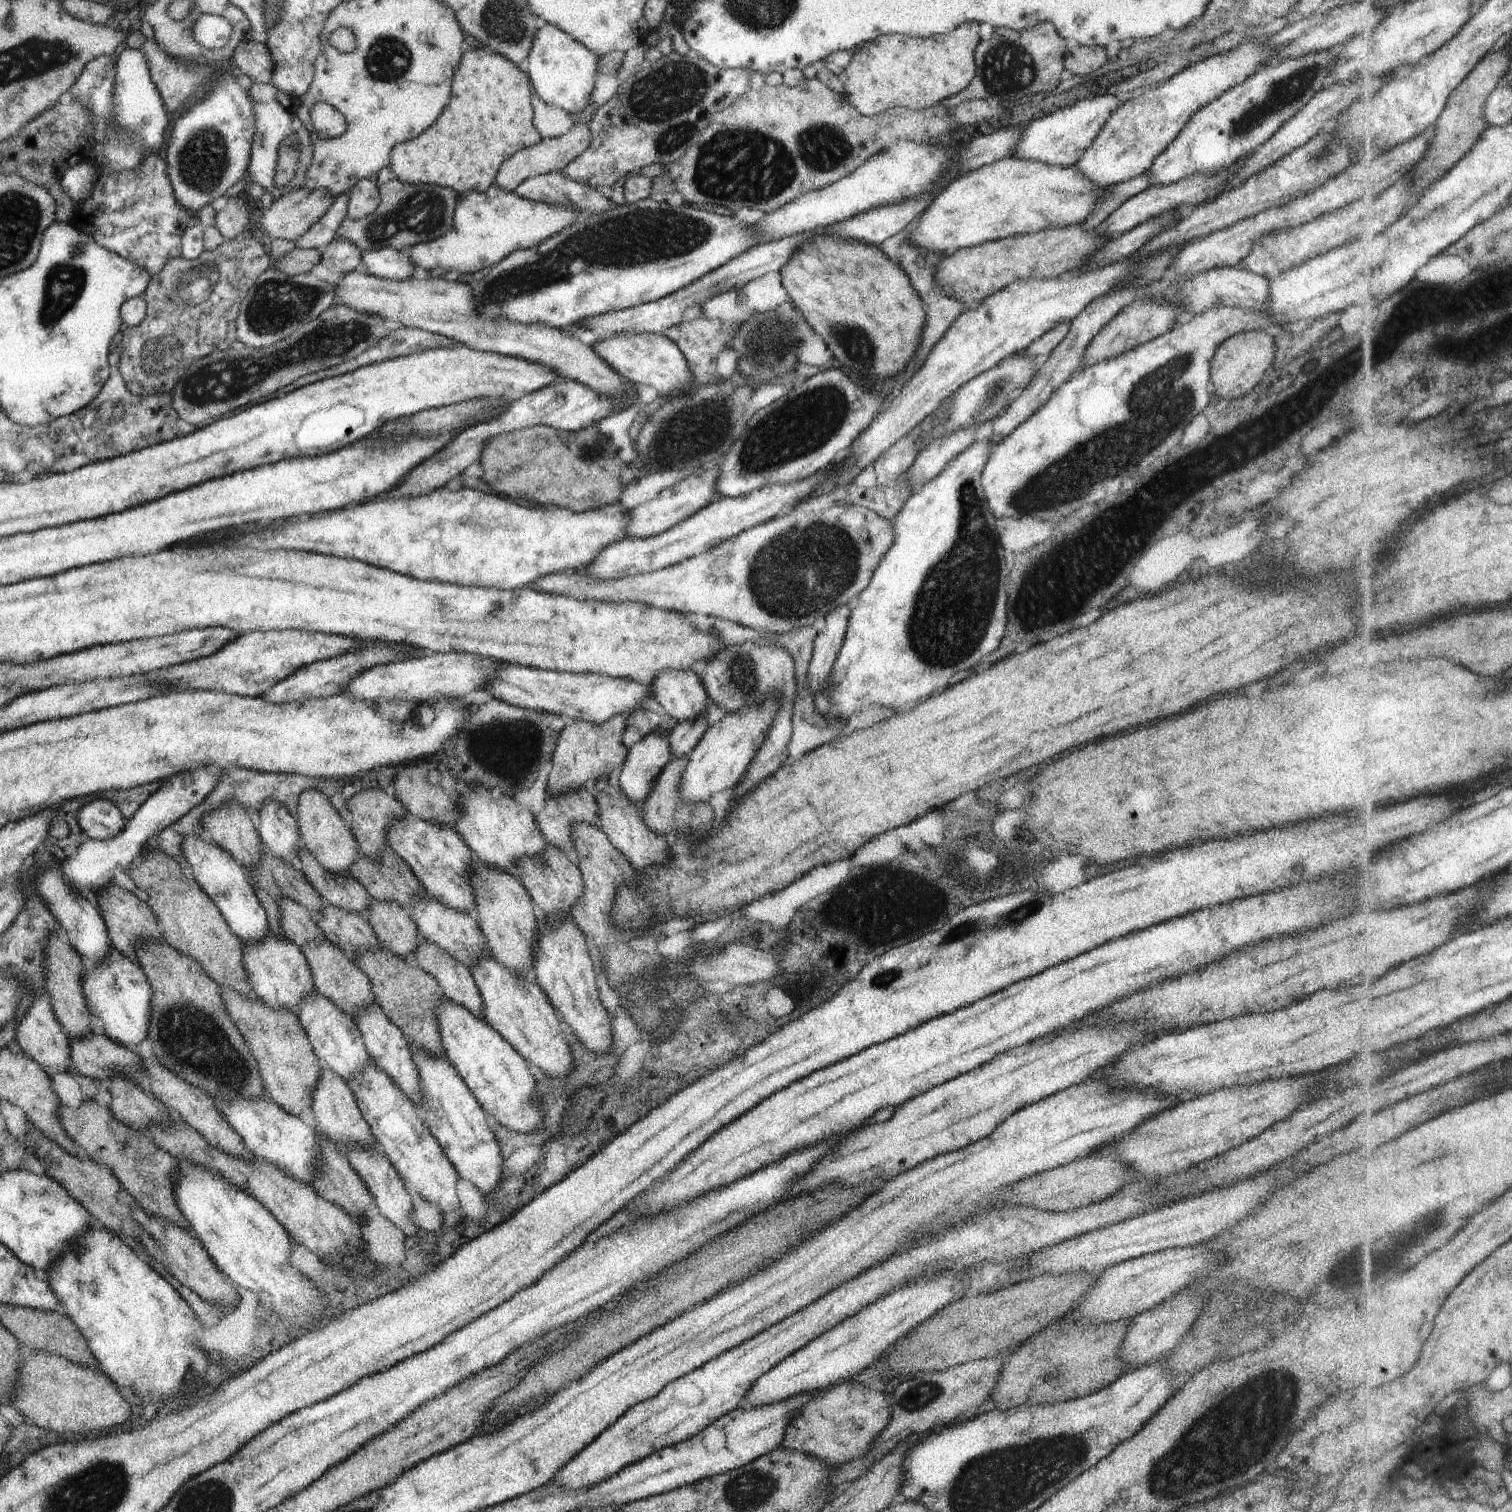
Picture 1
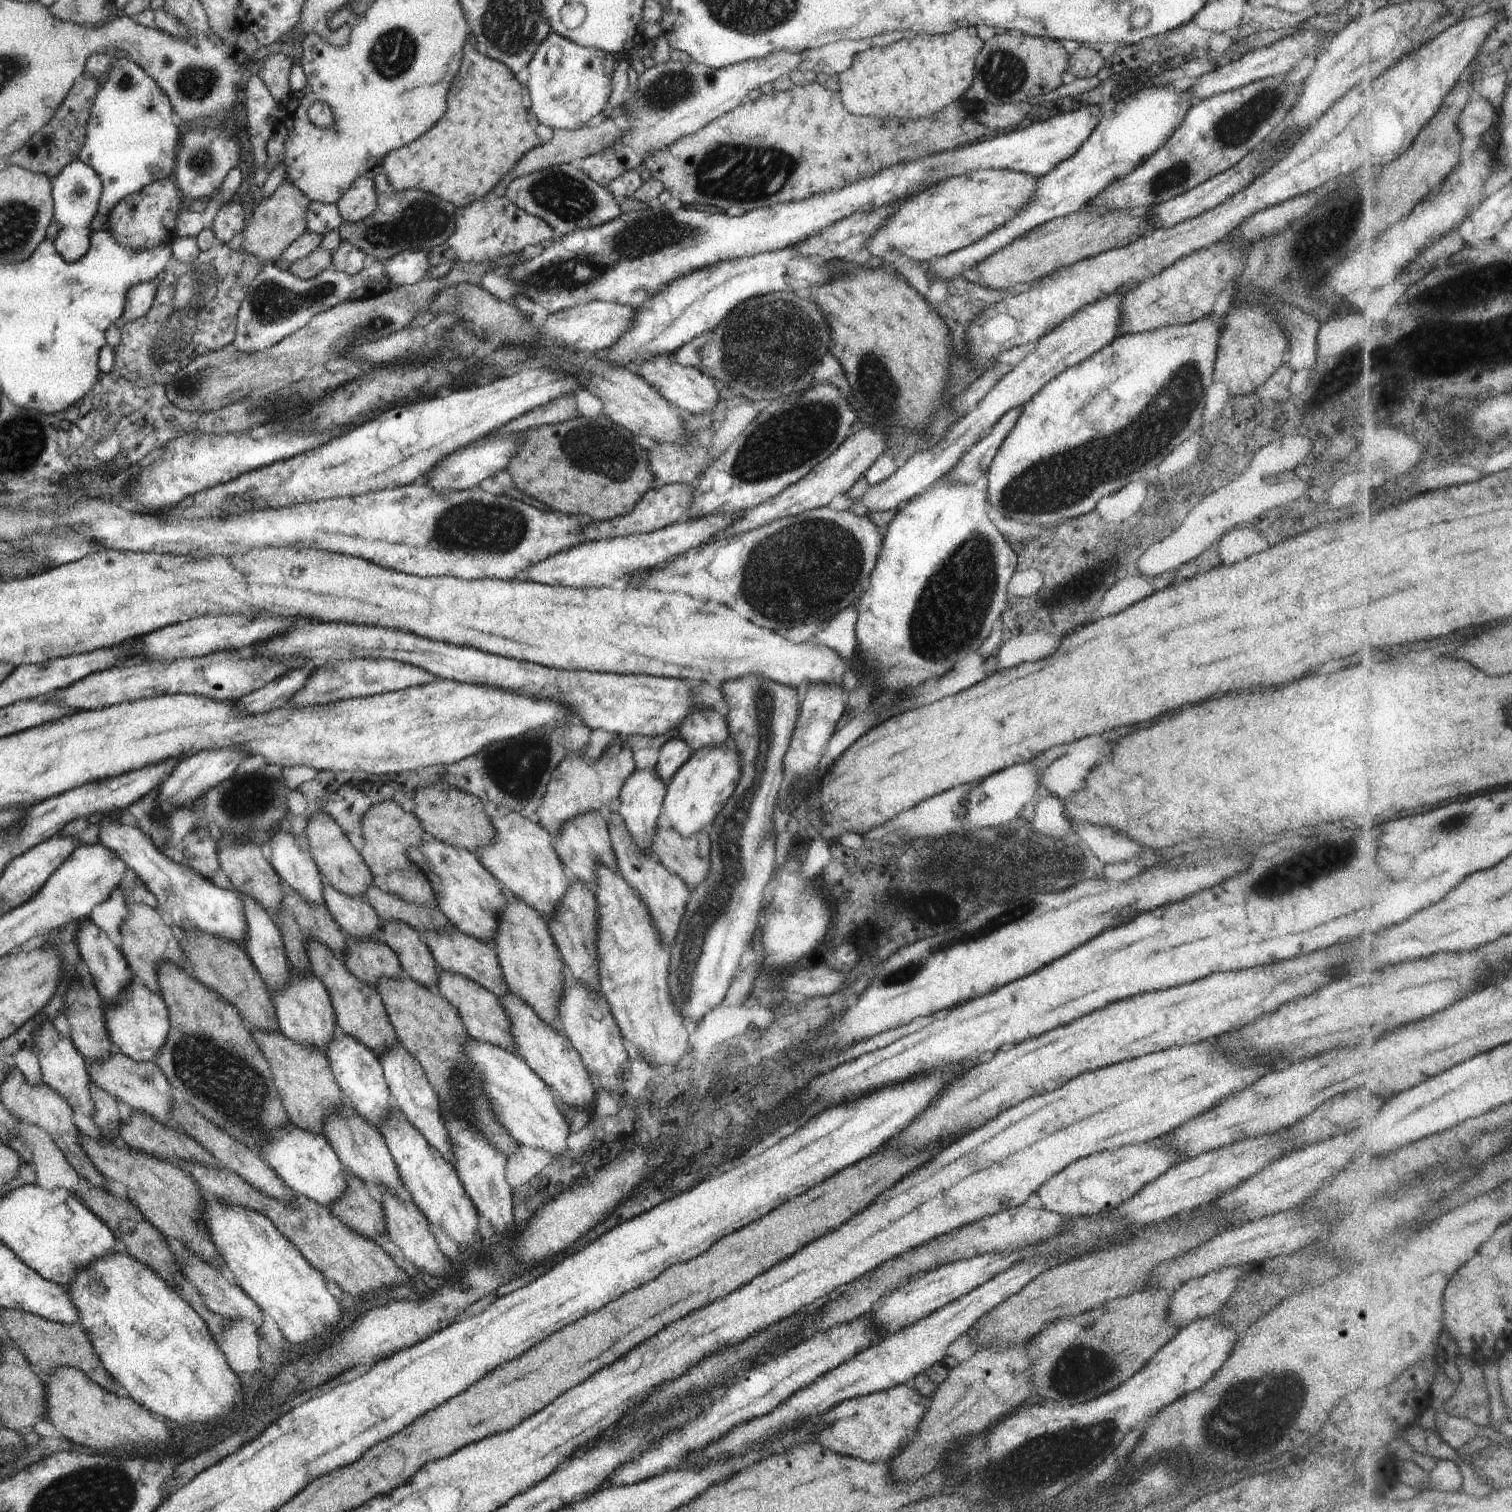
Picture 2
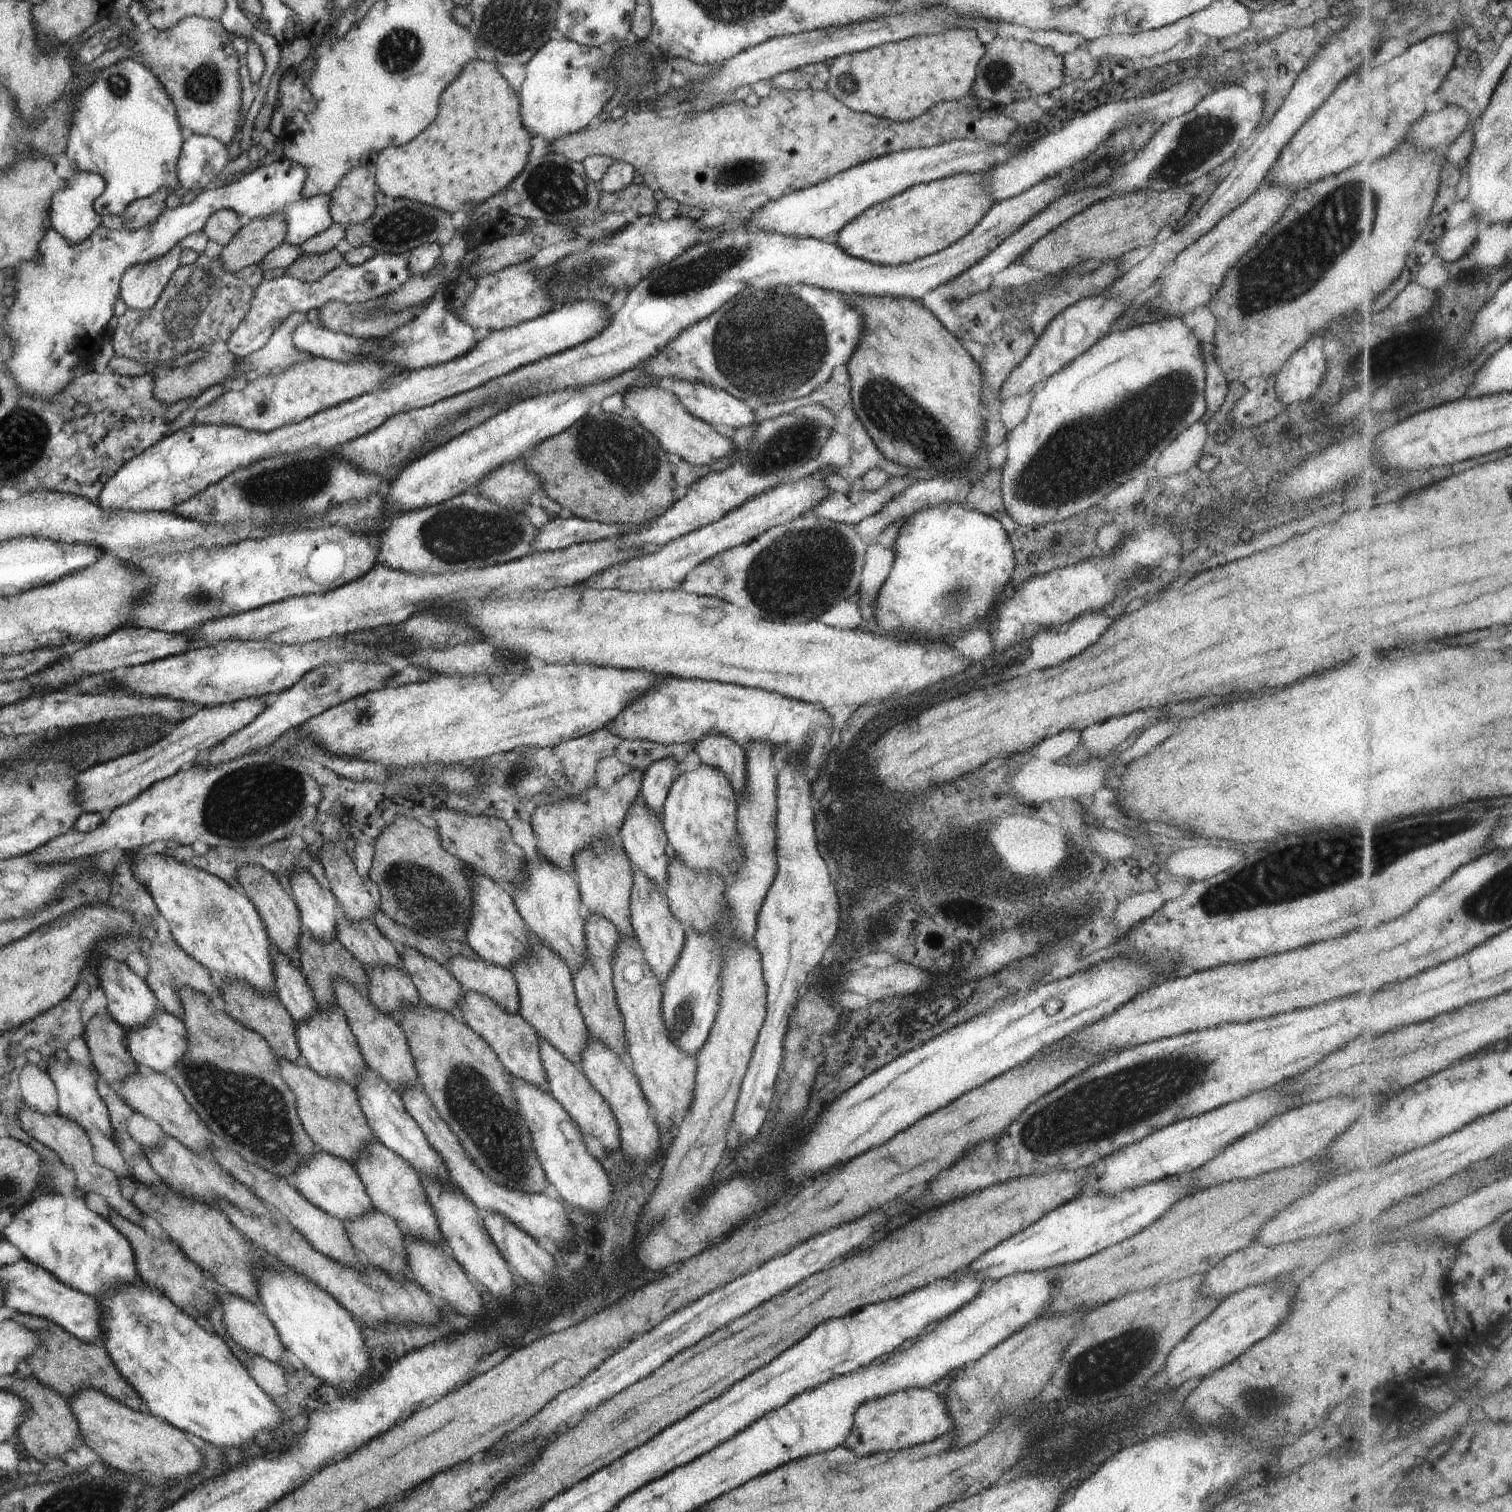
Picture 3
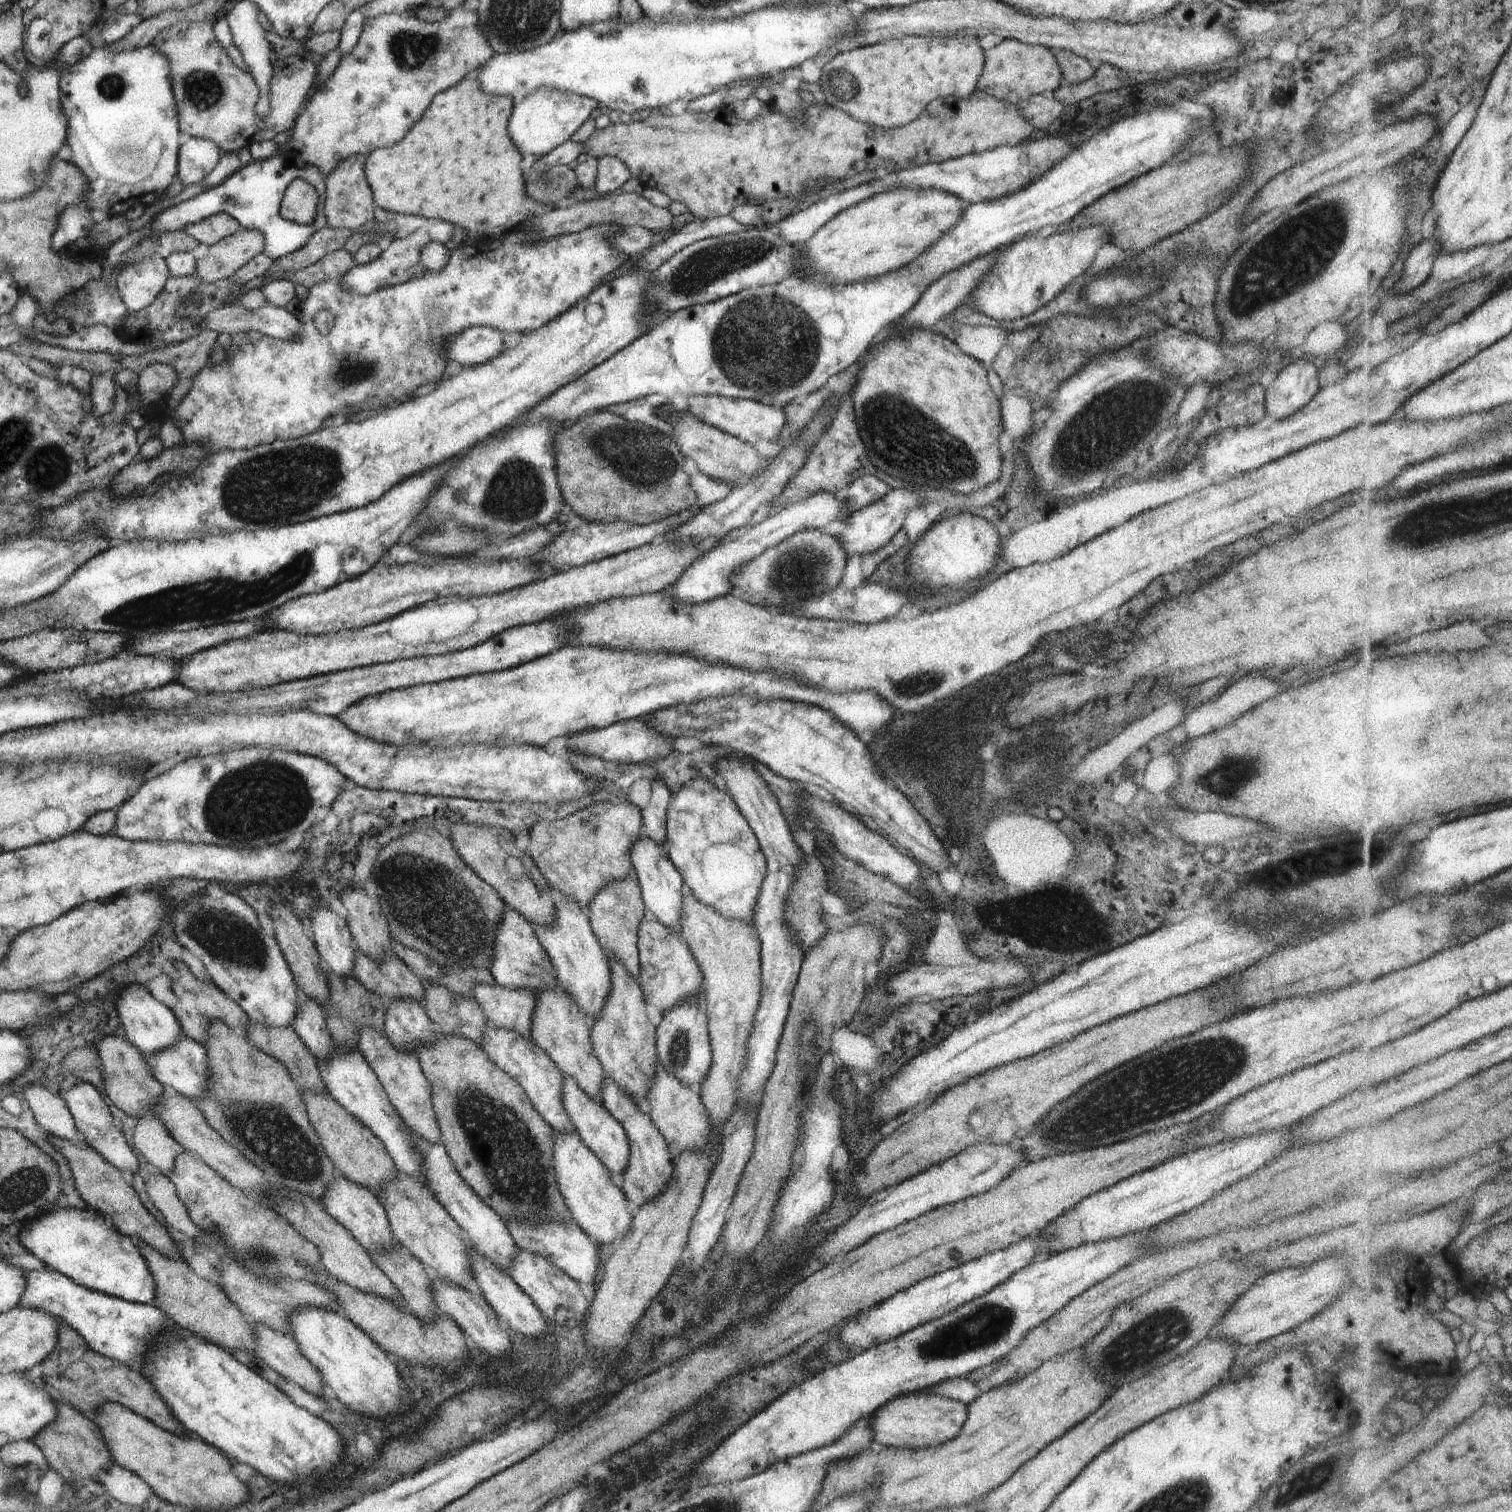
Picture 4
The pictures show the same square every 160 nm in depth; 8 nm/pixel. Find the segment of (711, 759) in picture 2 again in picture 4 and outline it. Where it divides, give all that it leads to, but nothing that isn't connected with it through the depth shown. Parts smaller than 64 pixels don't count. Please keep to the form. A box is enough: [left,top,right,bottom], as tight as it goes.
[664,777,767,926]

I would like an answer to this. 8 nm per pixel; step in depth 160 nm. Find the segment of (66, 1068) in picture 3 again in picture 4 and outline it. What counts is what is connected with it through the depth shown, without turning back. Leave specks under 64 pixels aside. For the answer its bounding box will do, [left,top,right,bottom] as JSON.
[60,1081,139,1174]

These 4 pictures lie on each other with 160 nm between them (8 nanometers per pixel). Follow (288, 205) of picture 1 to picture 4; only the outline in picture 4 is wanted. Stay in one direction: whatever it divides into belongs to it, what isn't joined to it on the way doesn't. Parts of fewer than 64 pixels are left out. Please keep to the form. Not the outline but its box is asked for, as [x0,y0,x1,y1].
[194,229,264,284]

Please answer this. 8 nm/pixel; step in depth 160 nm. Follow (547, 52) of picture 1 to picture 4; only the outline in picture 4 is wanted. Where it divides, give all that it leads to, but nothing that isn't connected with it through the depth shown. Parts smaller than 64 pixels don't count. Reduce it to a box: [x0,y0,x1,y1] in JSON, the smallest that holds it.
[508,89,599,158]

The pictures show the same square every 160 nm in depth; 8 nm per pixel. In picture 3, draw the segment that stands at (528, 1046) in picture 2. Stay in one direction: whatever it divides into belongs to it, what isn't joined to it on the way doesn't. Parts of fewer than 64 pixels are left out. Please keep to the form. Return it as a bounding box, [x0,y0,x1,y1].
[539,1038,621,1151]

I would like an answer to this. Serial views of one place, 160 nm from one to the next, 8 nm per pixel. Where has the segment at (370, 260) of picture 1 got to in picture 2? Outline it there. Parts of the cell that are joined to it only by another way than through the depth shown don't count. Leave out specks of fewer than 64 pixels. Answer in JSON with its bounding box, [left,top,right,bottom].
[382,251,431,286]

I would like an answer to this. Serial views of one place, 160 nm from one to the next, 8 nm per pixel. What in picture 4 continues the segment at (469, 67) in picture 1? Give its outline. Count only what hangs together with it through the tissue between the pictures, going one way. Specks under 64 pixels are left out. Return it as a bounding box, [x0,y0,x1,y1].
[364,79,574,242]

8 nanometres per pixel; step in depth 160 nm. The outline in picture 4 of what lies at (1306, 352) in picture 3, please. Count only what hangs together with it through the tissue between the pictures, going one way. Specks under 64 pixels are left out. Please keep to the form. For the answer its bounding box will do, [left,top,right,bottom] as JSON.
[1266,359,1320,420]

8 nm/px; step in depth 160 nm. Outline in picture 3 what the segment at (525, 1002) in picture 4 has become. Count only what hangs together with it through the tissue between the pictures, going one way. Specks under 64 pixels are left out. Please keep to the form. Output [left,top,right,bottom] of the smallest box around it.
[447,955,519,1014]

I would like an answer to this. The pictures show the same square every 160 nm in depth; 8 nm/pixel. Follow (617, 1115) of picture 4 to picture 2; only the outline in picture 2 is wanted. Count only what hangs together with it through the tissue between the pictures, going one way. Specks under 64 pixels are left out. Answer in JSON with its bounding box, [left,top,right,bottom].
[557,976,627,1093]

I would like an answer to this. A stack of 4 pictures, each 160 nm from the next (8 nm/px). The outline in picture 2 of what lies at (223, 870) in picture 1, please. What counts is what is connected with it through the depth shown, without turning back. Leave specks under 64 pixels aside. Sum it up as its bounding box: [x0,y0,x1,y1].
[238,892,292,990]

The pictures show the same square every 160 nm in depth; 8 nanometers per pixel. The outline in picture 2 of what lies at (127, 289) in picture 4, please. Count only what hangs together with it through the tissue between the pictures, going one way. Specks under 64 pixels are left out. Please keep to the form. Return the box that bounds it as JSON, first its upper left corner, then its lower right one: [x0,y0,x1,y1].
[121,274,162,322]

